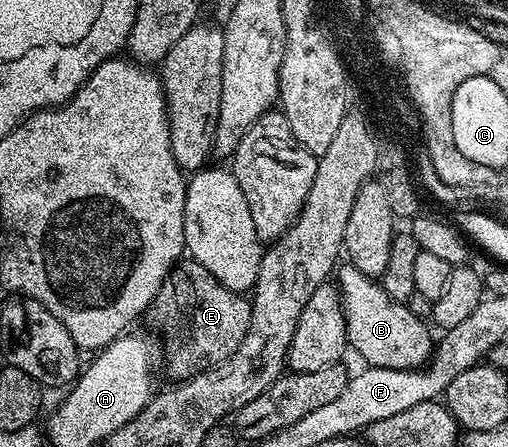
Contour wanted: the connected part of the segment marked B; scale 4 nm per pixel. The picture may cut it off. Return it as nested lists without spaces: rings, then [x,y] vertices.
[[[342,267],[335,272],[334,283],[344,304],[348,347],[356,350],[369,367],[415,371],[425,366],[434,350],[434,335],[432,339],[429,324],[414,317],[407,303],[390,298],[377,280],[362,274],[357,267]]]

